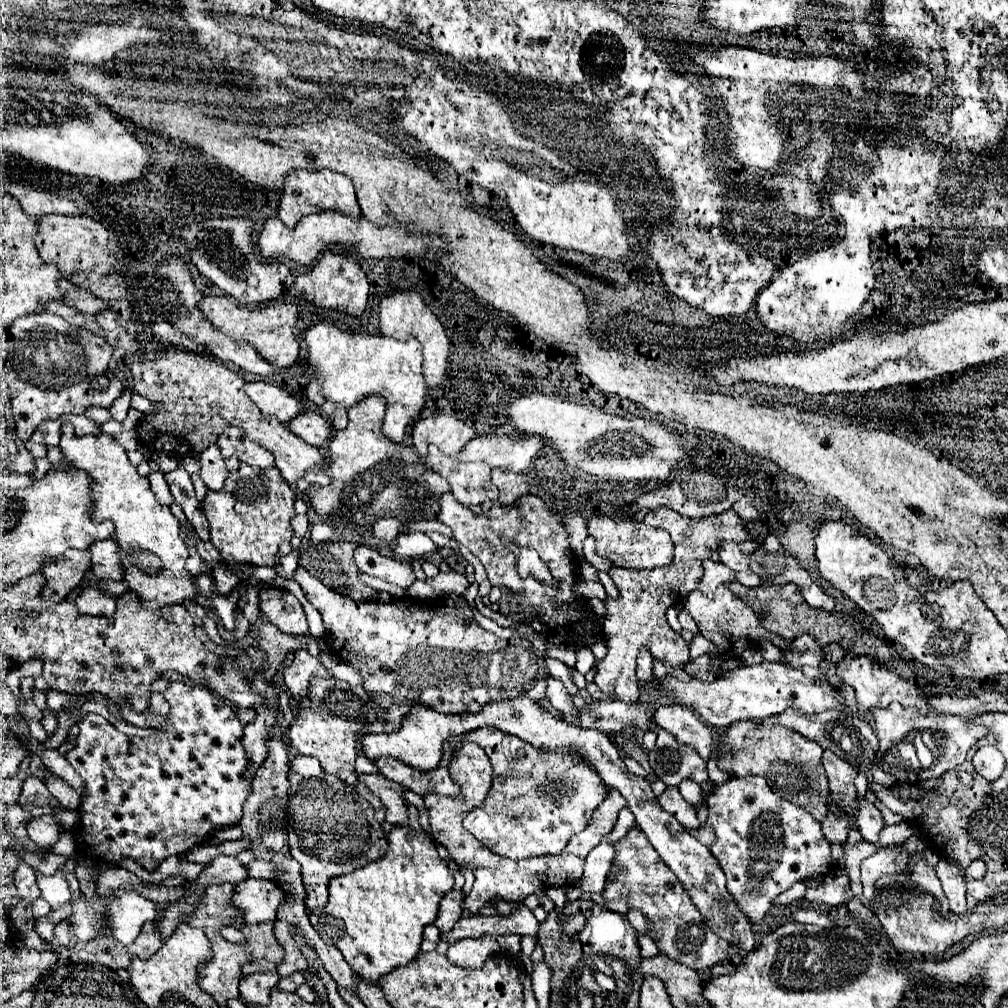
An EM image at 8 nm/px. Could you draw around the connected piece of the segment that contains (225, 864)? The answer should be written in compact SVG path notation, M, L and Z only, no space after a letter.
M218 856L212 862L208 862L206 868L198 874L196 884L204 884L206 888L210 884L224 884L224 882L238 884L242 880L246 880L246 868L234 856Z

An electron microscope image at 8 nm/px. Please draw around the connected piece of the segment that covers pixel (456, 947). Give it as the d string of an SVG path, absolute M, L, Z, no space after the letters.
M482 936L482 938L468 938L468 940L458 940L454 942L448 952L446 958L460 966L460 968L482 968L484 962L494 956L498 952L498 942L490 936Z

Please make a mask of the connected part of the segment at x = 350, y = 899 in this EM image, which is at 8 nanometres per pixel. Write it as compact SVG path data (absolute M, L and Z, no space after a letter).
M410 806L408 822L390 830L386 838L388 848L380 860L352 874L332 878L328 904L322 910L308 912L310 924L320 938L336 946L352 970L370 984L378 984L380 976L406 966L418 956L424 926L436 920L442 896L454 886L454 878L440 860L434 840L420 826L414 806Z

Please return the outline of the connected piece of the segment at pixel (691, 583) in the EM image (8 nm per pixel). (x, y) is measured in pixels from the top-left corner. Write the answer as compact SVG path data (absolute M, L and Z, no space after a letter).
M662 506L644 516L644 522L654 528L668 530L674 540L674 562L666 568L656 570L633 570L614 566L608 574L620 590L620 598L610 598L606 602L606 620L602 620L602 634L608 654L598 660L594 682L596 686L622 702L638 702L640 691L636 677L636 656L642 646L646 646L656 660L670 666L682 666L690 662L690 644L670 628L666 620L666 610L686 596L700 584L702 560L718 558L718 540L750 540L746 524L734 510L726 510L718 516L708 518L684 518L678 512Z

